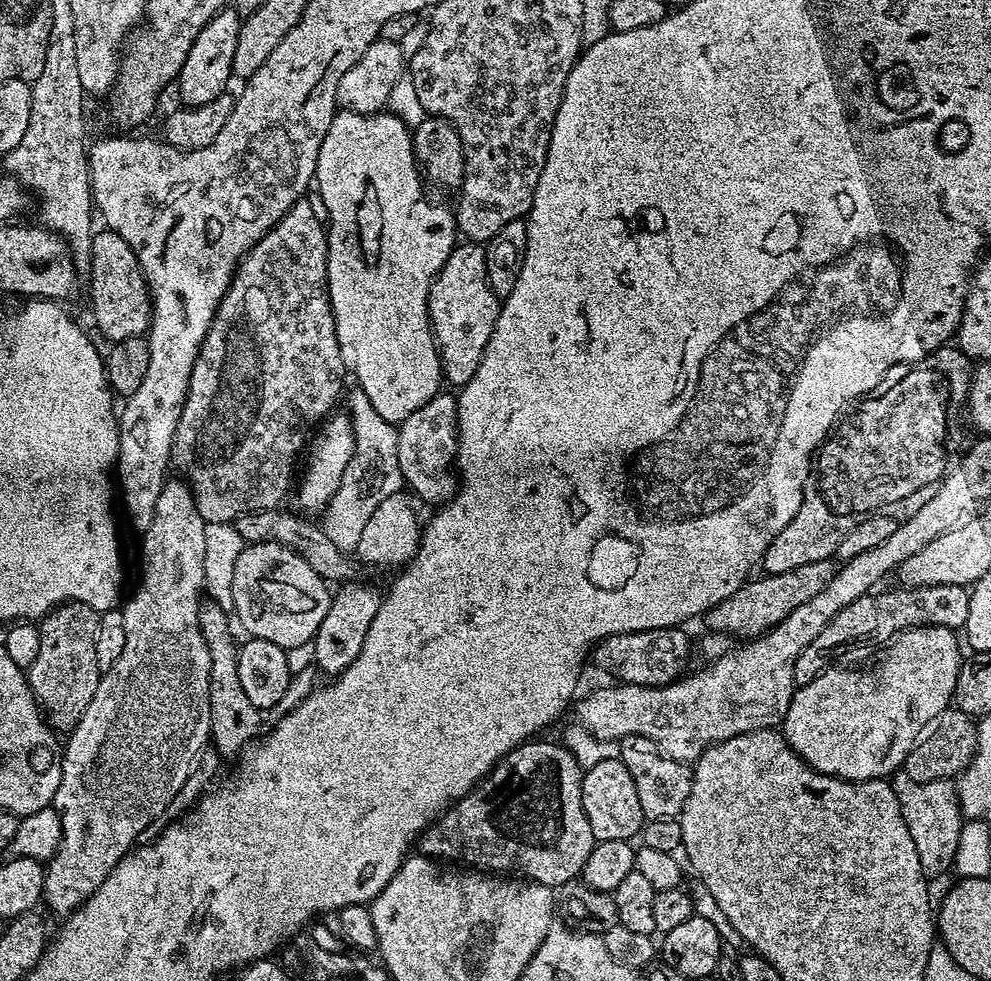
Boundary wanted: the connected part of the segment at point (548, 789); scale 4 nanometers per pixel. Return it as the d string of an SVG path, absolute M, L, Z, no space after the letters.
M539 740L525 742L513 752L508 753L471 792L467 792L462 799L457 800L435 824L425 828L418 840L419 851L440 862L459 862L461 865L475 866L477 869L487 870L492 874L519 874L521 877L538 884L544 884L553 890L559 889L560 885L566 882L577 879L584 871L586 858L590 858L592 847L598 843L590 830L590 822L586 818L586 810L582 806L582 782L584 781L582 769L574 758L574 754L564 747L563 743L547 744L546 741Z

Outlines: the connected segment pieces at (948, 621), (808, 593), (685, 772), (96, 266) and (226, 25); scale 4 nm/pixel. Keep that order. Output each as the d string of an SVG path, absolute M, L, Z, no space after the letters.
M963 584L950 586L918 586L905 588L895 586L889 592L873 590L867 596L850 602L850 606L842 606L830 622L826 622L822 634L798 654L798 662L794 662L794 682L797 686L806 682L814 682L820 672L820 664L824 664L824 652L832 648L832 644L840 644L840 640L848 645L855 645L856 640L884 640L891 641L909 628L922 628L930 624L937 624L943 628L953 630L963 629L966 614L970 611L969 589Z
M832 560L822 562L809 562L806 566L798 566L798 570L786 570L786 574L774 574L773 576L761 575L761 580L757 578L749 579L730 598L718 602L706 613L706 626L708 632L721 632L723 636L735 638L755 638L769 632L790 610L798 610L798 606L810 602L814 594L826 590L826 582L834 578L837 565Z
M624 736L618 742L618 758L630 770L630 778L634 778L634 786L638 789L638 803L642 806L645 821L670 820L679 817L680 811L686 806L686 798L690 798L692 785L692 768L683 760L675 760L665 754L650 738L641 736Z
M97 231L92 237L91 268L92 316L96 319L94 328L101 331L106 338L113 342L135 336L144 336L152 323L152 295L148 293L148 283L134 250L130 250L130 246L126 246L126 238L122 238L116 232Z
M230 6L220 11L206 26L202 26L202 34L194 38L194 46L190 46L190 54L186 54L186 62L182 62L182 70L174 81L174 88L180 91L179 103L185 108L197 108L202 102L214 102L229 87L228 80L233 79L234 49L238 42L240 17Z

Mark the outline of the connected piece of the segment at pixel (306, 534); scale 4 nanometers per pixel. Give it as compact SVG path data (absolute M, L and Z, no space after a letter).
M286 508L251 512L240 516L234 523L247 545L273 543L293 548L302 558L306 558L306 562L310 562L310 566L314 566L314 570L323 580L348 582L355 577L352 575L356 572L357 561L349 553L338 551L337 547L326 538L320 524L307 524L304 520L296 520Z

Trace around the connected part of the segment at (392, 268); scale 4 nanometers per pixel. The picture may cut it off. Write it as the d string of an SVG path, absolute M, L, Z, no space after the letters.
M381 110L378 112L349 112L337 111L330 122L330 130L326 130L326 138L322 138L322 150L318 150L318 166L316 167L315 187L320 187L319 203L324 203L326 213L328 238L328 297L332 303L332 313L338 334L338 346L342 350L344 367L357 380L359 391L370 398L370 404L386 422L399 426L404 419L409 418L414 410L426 406L436 395L442 392L444 367L440 365L440 349L432 333L432 319L428 317L428 295L430 286L436 275L446 266L446 258L450 258L453 248L458 243L458 229L456 218L451 207L435 204L424 197L425 181L416 162L416 155L412 149L412 134L408 125L392 112Z

